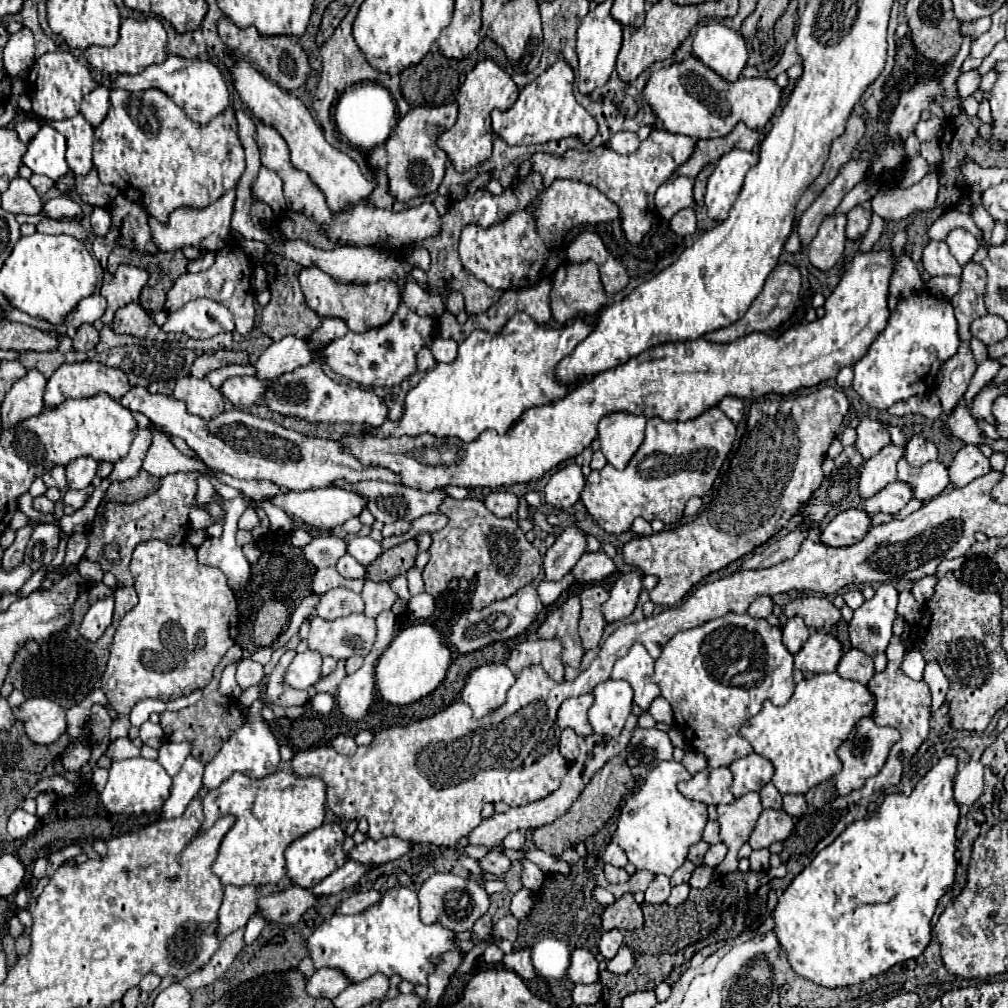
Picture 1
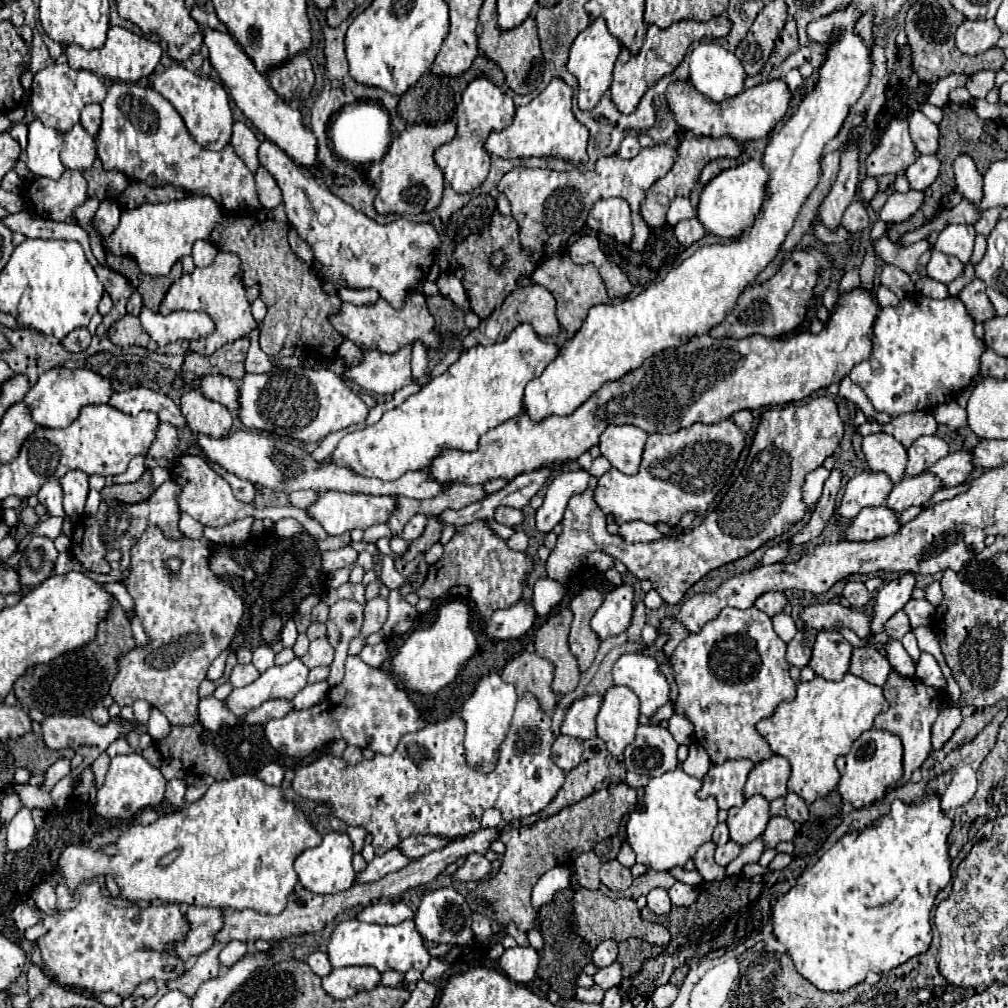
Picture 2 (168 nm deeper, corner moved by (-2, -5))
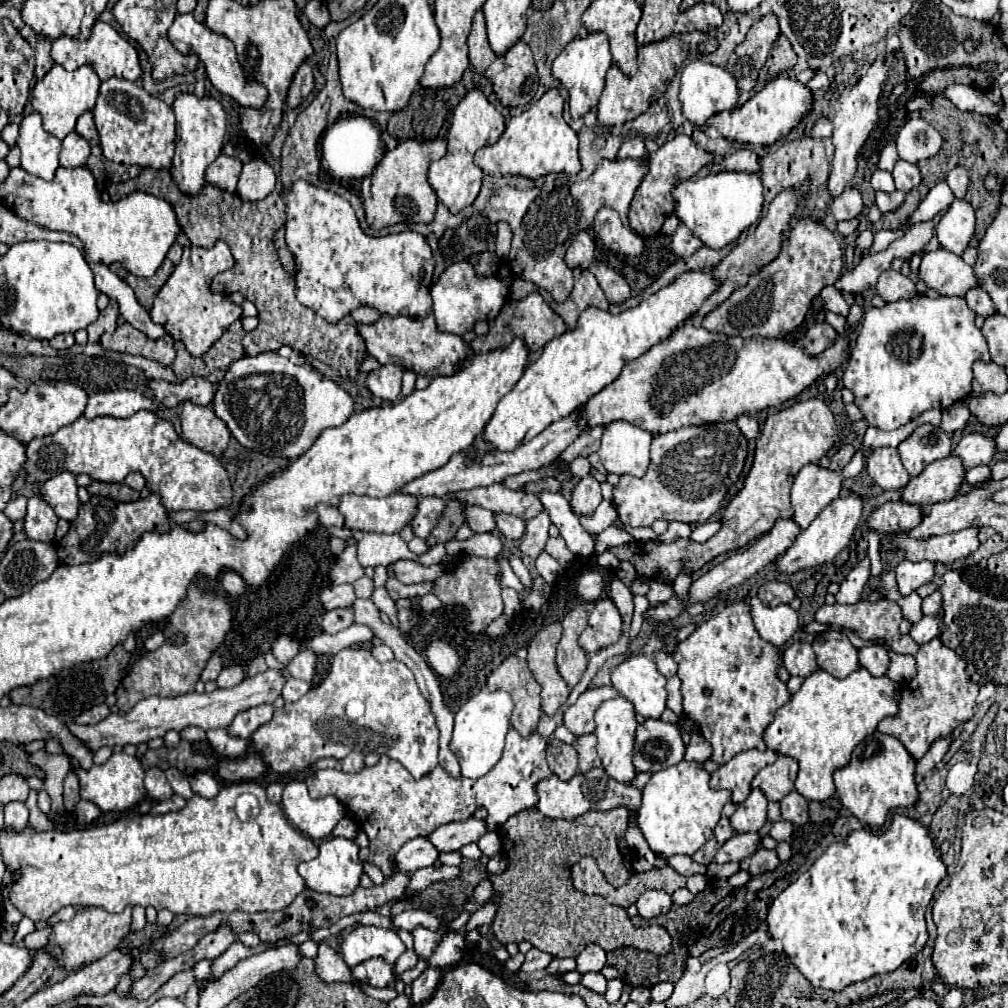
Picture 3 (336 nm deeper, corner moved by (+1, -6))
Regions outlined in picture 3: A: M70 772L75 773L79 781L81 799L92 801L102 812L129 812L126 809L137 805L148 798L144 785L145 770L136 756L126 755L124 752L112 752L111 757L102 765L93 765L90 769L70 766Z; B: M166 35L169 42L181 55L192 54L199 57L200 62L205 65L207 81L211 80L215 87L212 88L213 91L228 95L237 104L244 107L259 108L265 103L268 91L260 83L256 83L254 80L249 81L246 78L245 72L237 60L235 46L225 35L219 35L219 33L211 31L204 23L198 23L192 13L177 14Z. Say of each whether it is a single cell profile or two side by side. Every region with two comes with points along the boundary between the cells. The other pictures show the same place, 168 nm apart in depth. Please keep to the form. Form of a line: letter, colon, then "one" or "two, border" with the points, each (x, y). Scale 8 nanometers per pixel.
A: one
B: one

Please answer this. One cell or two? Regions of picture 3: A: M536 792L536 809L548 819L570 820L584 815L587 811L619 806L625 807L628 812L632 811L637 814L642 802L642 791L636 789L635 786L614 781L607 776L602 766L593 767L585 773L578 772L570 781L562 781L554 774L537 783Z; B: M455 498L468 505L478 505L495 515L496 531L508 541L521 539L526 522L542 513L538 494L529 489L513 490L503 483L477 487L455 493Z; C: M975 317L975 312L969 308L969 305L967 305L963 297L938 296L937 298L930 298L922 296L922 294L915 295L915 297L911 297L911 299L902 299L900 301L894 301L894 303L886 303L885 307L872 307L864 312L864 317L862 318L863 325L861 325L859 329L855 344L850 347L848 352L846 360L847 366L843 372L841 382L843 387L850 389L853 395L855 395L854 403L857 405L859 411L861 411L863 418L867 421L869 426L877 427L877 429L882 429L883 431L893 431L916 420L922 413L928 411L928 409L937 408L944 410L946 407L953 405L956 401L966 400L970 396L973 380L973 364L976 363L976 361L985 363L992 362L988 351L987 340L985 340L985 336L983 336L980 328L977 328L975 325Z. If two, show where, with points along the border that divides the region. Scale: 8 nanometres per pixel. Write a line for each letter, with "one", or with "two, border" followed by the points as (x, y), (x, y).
A: one
B: two, border (495, 515), (498, 512), (507, 512), (526, 521)
C: one

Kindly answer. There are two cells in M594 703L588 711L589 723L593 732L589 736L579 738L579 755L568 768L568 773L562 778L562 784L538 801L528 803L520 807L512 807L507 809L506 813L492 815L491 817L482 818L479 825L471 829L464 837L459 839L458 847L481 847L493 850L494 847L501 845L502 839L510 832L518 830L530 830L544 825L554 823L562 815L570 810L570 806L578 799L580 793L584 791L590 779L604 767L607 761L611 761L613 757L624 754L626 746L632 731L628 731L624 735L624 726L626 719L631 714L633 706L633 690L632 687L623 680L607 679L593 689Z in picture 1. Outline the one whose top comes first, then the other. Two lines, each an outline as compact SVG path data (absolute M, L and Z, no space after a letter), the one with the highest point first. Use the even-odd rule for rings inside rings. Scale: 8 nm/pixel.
M610 678L598 684L593 694L594 703L588 711L593 733L618 737L632 711L632 687L627 681Z
M622 731L616 738L598 735L593 732L589 736L579 738L578 758L570 765L568 773L562 778L562 784L560 784L556 791L553 791L553 793L550 793L544 799L528 803L524 806L507 809L506 813L495 814L491 817L486 817L486 819L482 818L479 825L475 826L474 829L471 829L470 833L459 839L458 847L481 847L493 850L494 847L501 845L502 839L510 832L536 829L554 823L554 821L570 810L570 806L578 799L580 793L584 791L590 779L604 767L607 761L611 761L617 755L624 754L630 738L632 738L632 731L628 731L626 735Z

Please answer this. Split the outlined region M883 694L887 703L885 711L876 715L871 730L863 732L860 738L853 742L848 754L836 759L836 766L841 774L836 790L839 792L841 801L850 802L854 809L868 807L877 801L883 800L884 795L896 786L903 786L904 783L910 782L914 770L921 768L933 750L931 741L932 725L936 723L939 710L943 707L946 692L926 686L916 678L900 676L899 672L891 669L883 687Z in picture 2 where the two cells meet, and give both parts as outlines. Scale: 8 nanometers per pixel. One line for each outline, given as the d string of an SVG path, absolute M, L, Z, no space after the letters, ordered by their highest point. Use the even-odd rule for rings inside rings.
M891 669L887 682L883 687L883 694L887 703L886 709L883 713L876 715L873 728L897 734L900 741L902 741L903 773L896 785L899 787L910 782L914 770L921 768L933 750L931 741L932 725L936 723L939 710L943 707L946 692L926 686L916 678L900 676L899 672Z
M873 727L863 732L860 738L853 742L848 754L836 759L836 766L841 774L836 790L841 801L850 802L854 809L861 809L883 800L884 795L893 790L902 777L902 760L902 741L897 734Z

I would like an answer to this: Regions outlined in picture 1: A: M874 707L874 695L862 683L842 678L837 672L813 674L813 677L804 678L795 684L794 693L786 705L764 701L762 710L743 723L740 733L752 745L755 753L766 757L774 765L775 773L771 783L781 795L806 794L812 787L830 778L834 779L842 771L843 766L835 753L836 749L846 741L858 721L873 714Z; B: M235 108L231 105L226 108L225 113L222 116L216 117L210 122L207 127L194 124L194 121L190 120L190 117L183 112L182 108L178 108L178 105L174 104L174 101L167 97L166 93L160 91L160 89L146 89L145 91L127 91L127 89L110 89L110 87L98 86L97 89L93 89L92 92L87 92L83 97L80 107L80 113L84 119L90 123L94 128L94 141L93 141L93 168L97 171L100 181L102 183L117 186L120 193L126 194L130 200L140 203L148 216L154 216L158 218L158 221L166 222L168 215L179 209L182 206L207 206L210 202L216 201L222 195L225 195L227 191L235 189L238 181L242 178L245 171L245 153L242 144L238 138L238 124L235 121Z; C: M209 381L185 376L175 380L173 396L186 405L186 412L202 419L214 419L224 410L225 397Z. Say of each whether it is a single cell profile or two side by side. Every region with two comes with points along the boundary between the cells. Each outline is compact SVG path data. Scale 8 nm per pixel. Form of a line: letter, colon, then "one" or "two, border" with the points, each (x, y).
A: one
B: two, border (110, 89), (108, 96), (109, 108), (97, 127)
C: one

